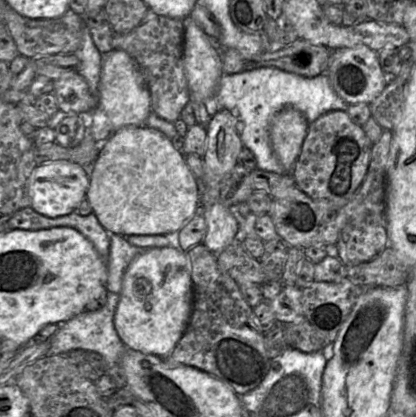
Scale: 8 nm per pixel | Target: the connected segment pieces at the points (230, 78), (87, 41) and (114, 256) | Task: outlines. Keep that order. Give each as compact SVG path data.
M258 67L223 74L210 102L214 112L216 109L226 109L237 120L243 147L247 147L255 155L257 169L278 174L286 172L271 145L270 123L279 111L286 107L295 108L301 111L311 124L330 111L347 111L350 105L334 90L326 73L306 77L275 67Z
M84 26L81 45L73 54L75 54L80 61L79 74L84 77L91 92L98 98L100 73L104 55L95 46L86 26Z
M118 234L110 235L110 252L107 260L108 280L106 283L106 289L108 290L108 292L120 294L122 290L123 275L127 267L137 255L144 252L146 249L150 248L142 248L134 246L130 244L127 238L122 235Z

